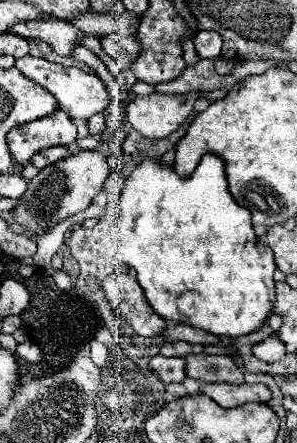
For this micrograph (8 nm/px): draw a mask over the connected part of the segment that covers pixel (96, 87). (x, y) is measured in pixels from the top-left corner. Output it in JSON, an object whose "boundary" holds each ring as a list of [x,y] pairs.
{"boundary":[[[24,55],[16,59],[16,67],[22,73],[26,73],[26,77],[30,77],[32,81],[38,81],[38,85],[48,89],[58,99],[60,109],[68,113],[72,119],[90,119],[92,115],[100,113],[106,107],[106,101],[110,103],[110,93],[106,85],[94,73],[86,73],[78,67],[64,67],[58,63],[50,63],[44,57],[32,57],[32,55]]]}

